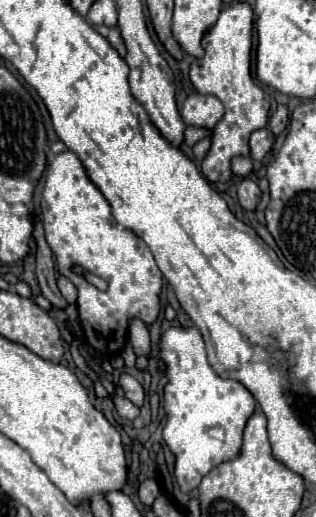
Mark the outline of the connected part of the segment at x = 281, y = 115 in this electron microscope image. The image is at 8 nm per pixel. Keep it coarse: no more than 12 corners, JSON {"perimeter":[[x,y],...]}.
{"perimeter":[[277,105],[269,119],[269,129],[281,135],[289,123],[289,109]]}

